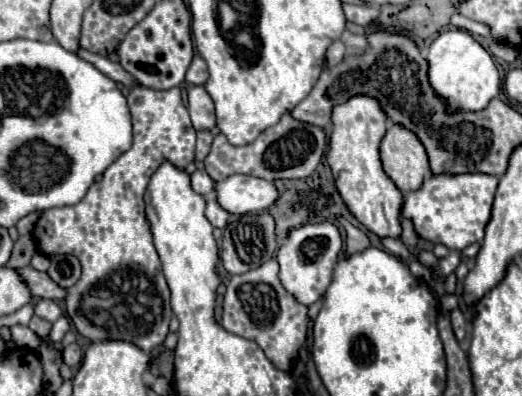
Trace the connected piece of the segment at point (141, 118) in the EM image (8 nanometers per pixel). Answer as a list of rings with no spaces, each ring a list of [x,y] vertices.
[[[135,86],[127,96],[127,104],[133,122],[133,146],[105,170],[101,180],[97,180],[87,190],[85,198],[79,204],[45,210],[33,228],[33,236],[43,254],[51,256],[51,250],[59,250],[61,254],[73,254],[83,266],[79,282],[69,290],[67,296],[67,314],[71,316],[79,334],[93,342],[125,340],[133,342],[143,352],[151,352],[153,348],[163,344],[169,332],[169,320],[173,312],[169,306],[169,288],[165,284],[165,276],[161,274],[159,254],[153,246],[151,230],[145,220],[143,192],[151,174],[163,160],[169,160],[177,168],[185,168],[189,162],[195,160],[195,132],[181,98],[181,88],[155,92],[143,86]]]

